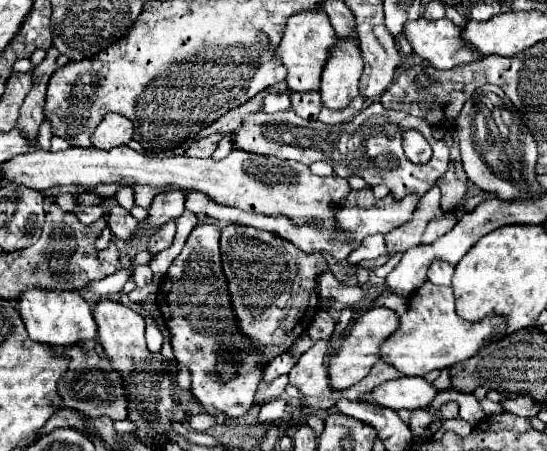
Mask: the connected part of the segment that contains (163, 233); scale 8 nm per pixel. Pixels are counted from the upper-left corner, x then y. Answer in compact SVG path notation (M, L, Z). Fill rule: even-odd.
M169 221L160 226L157 231L152 233L152 237L148 239L148 245L146 245L146 251L156 257L160 249L166 249L172 245L172 239L174 239L176 233L175 221Z

